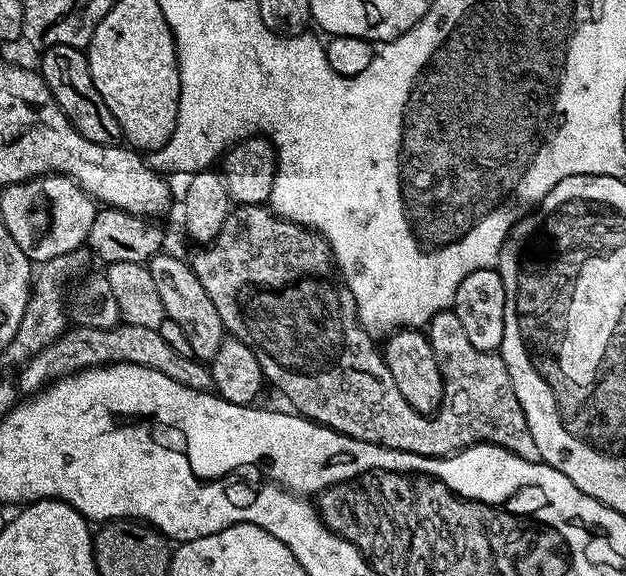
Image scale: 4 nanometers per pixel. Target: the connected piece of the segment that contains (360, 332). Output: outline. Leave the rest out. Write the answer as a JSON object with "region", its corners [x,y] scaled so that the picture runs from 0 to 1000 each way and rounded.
{"region":[[[379,356],[347,413],[313,436],[315,441],[304,448],[305,465],[342,524],[359,575],[369,585],[387,590],[387,597],[412,618],[423,658],[454,682],[455,694],[466,703],[462,707],[471,717],[565,764],[682,795],[712,795],[767,767],[780,767],[784,774],[808,778],[834,799],[863,800],[859,769],[847,752],[834,701],[827,701],[827,688],[804,622],[797,613],[765,608],[751,597],[727,536],[700,542],[681,568],[706,646],[709,686],[695,719],[671,719],[655,708],[655,701],[649,701],[649,688],[636,681],[636,667],[629,667],[629,653],[623,653],[623,639],[617,639],[612,613],[602,595],[601,601],[594,595],[599,594],[596,582],[575,559],[559,500],[524,483],[479,483],[479,476],[503,472],[498,448],[526,446],[524,422],[505,401],[442,378],[427,356]]]}

